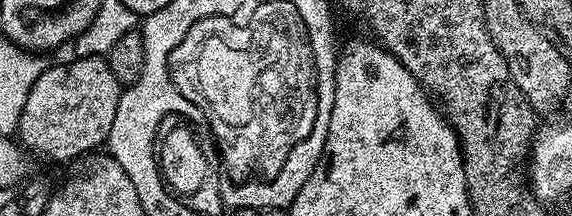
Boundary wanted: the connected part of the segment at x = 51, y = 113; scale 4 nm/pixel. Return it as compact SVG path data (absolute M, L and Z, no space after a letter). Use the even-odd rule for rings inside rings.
M99 55L72 58L69 64L45 67L26 98L26 106L22 106L16 127L19 143L29 153L37 152L48 160L70 160L82 152L92 154L103 149L110 126L114 126L121 91L114 70Z

